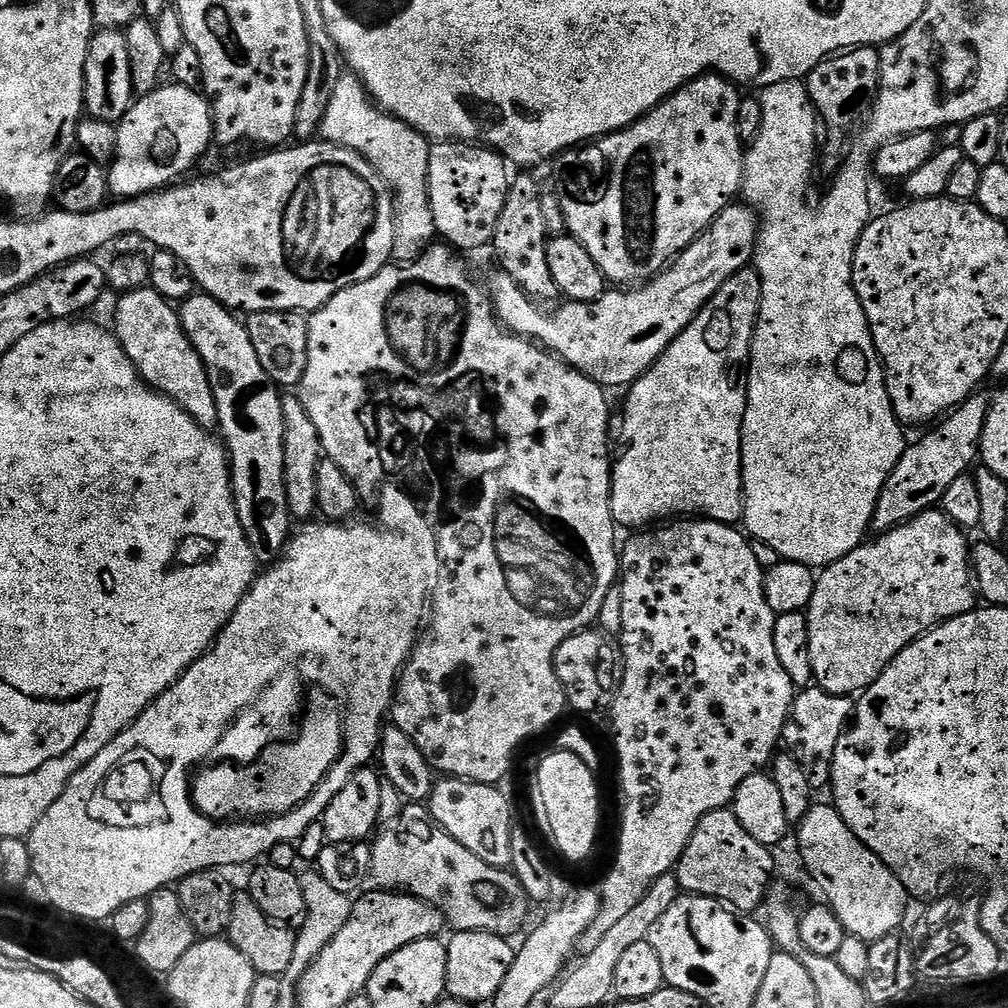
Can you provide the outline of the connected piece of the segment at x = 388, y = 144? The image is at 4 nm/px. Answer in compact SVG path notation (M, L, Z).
M351 70L341 71L334 94L320 120L318 136L330 144L341 144L343 148L362 154L362 158L370 161L391 188L396 205L393 261L412 260L437 239L428 193L429 137L377 107L364 91L364 83Z

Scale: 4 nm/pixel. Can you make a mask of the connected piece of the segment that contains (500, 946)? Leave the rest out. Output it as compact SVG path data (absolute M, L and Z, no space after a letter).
M456 932L446 947L446 986L445 993L451 999L465 1000L469 1006L491 1002L498 994L506 973L510 971L510 962L514 962L516 948L511 939L496 936L493 932Z

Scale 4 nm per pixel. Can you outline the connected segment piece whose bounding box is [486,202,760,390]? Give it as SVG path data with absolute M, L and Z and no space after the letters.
M733 202L731 204L728 204L725 206L725 208L723 210L721 210L721 212L718 214L718 218L714 218L714 222L708 227L708 229L705 230L704 233L701 234L701 236L699 236L696 241L690 245L690 247L685 250L684 252L680 253L679 256L676 257L675 260L672 261L671 264L668 265L667 268L664 269L664 271L662 272L657 272L655 276L652 277L651 280L645 280L643 281L643 283L641 283L639 285L639 287L636 286L620 286L617 287L615 290L606 290L605 292L603 292L603 294L601 294L601 296L599 296L598 299L596 300L591 300L590 302L578 302L577 300L573 300L571 302L564 302L561 303L559 306L556 307L560 307L561 308L556 308L553 310L553 312L543 312L541 307L541 305L539 303L537 303L537 301L532 300L531 298L529 298L526 293L518 286L518 282L514 282L514 278L510 278L510 274L506 274L505 272L501 272L499 270L493 271L494 274L492 276L492 281L487 281L486 287L492 297L492 307L496 309L496 318L497 320L500 321L501 324L504 325L505 328L508 329L509 332L514 332L516 333L516 335L518 336L522 336L525 337L545 348L548 349L549 352L557 355L560 357L561 360L565 360L566 363L568 363L568 365L570 365L572 368L576 368L578 369L582 374L586 374L586 378L590 378L591 380L594 381L595 384L599 384L601 388L605 389L605 390L611 390L611 388L621 388L621 390L627 389L631 384L633 384L637 378L639 376L641 376L642 374L646 374L646 370L650 370L650 366L654 366L654 362L658 359L658 357L660 357L660 355L662 353L664 353L664 351L666 350L666 346L670 346L670 342L674 342L674 338L678 338L678 334L682 334L682 330L686 330L686 326L690 326L690 322L692 321L692 319L695 318L695 316L697 314L699 314L699 312L702 310L702 306L706 306L706 302L710 299L710 298L714 298L714 294L718 294L718 290L720 289L720 287L723 286L724 283L726 283L730 277L732 277L734 274L738 274L739 272L742 271L742 269L749 267L749 265L751 265L753 263L755 254L756 254L756 239L758 238L758 234L760 233L760 221L756 215L755 212L752 211L751 208L748 207L747 204L743 203L743 202Z

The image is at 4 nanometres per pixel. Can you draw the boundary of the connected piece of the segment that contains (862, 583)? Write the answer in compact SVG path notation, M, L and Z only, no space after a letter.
M929 510L896 525L889 532L860 544L846 558L828 565L816 577L814 598L806 609L810 626L810 666L815 683L839 696L852 696L869 688L907 644L937 624L971 612L978 604L972 574L970 540L942 510Z

